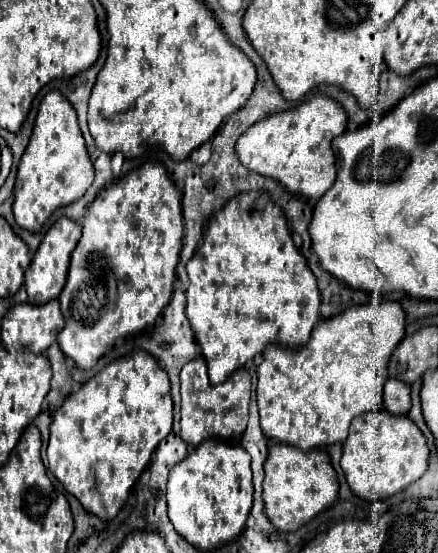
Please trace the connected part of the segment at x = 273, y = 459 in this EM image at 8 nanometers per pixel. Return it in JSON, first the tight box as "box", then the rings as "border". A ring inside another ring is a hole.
{"box":[264,442,338,532],"border":[[[276,442],[268,448],[264,472],[264,508],[278,532],[296,532],[338,498],[338,476],[328,452],[322,448],[304,452],[292,444]]]}

